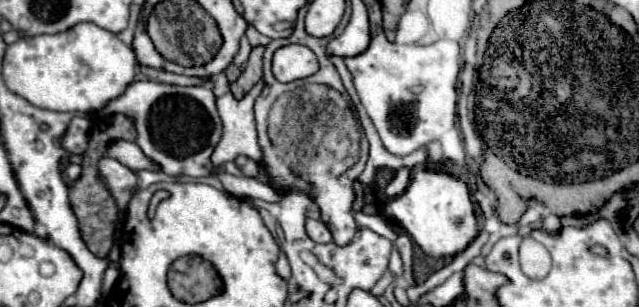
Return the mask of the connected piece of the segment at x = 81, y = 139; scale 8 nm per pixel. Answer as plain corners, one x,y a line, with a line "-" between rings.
80,115
72,117
70,127
62,137
62,147
68,153
82,155
86,151
86,145
88,145
88,129
90,129
90,121
86,117
80,117

